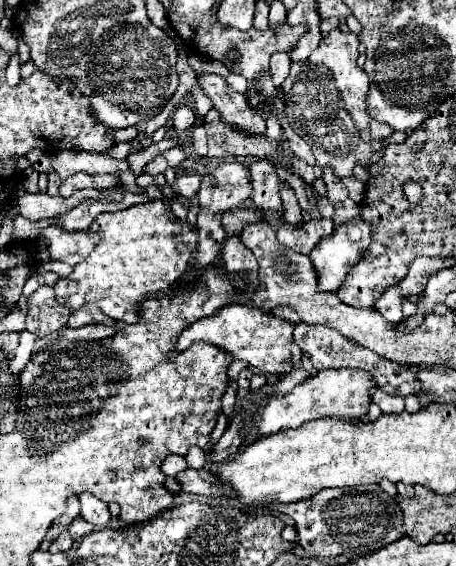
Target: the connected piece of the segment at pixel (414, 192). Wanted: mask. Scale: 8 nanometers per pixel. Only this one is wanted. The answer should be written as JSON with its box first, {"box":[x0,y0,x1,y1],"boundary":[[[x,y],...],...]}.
{"box":[403,181,423,203],"boundary":[[[407,181],[407,183],[403,185],[403,191],[405,191],[405,197],[407,197],[411,203],[419,203],[421,197],[423,197],[423,189],[421,189],[421,185],[415,183],[415,181]]]}

